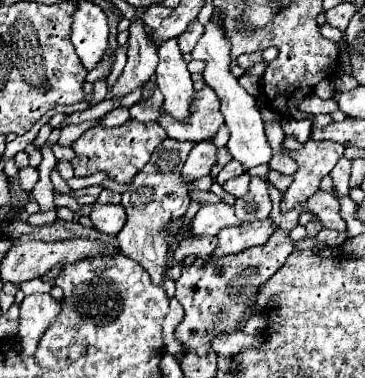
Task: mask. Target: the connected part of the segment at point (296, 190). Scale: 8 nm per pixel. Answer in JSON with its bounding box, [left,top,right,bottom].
[281,138,345,212]

